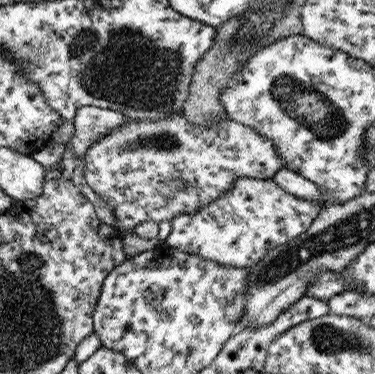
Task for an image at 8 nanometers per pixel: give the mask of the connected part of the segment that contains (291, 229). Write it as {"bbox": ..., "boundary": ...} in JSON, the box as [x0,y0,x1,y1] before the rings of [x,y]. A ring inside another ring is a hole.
{"bbox":[165,178,321,268],"boundary":[[[238,178],[234,182],[234,186],[228,192],[224,192],[224,196],[216,198],[214,202],[210,202],[202,210],[198,210],[194,214],[176,214],[171,220],[171,232],[165,240],[165,244],[186,252],[186,254],[194,254],[194,256],[212,260],[212,262],[226,266],[226,268],[249,268],[260,263],[266,253],[274,247],[286,244],[300,236],[302,232],[306,232],[321,209],[312,200],[302,200],[294,194],[288,194],[273,179]]]}

